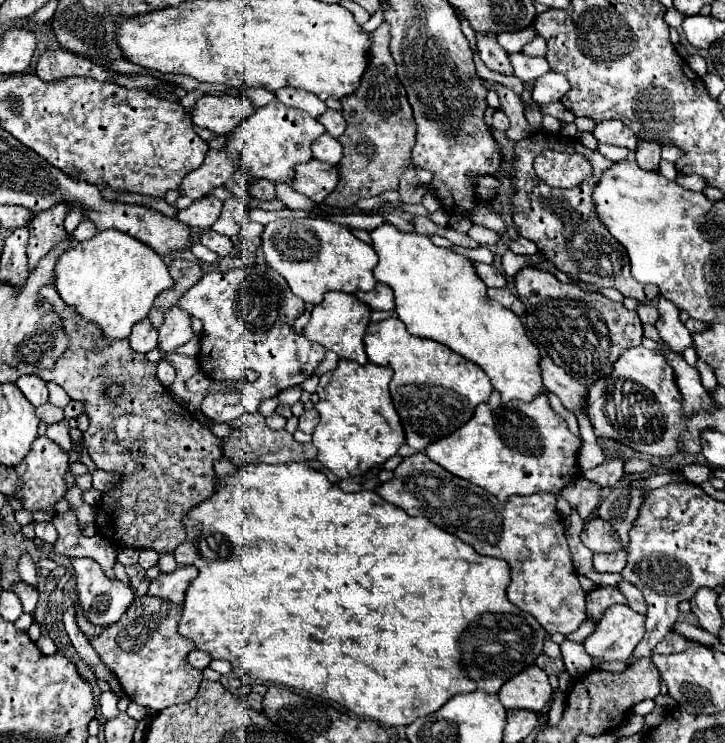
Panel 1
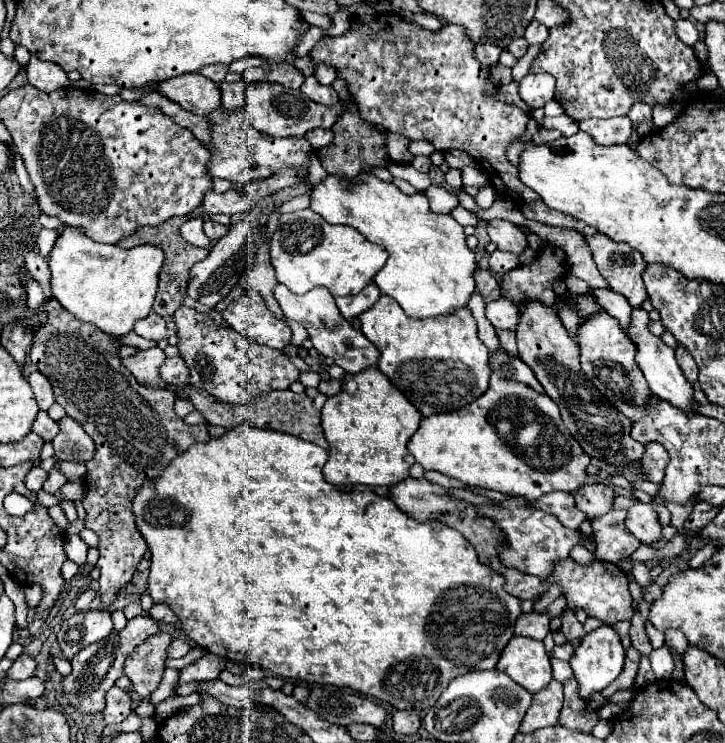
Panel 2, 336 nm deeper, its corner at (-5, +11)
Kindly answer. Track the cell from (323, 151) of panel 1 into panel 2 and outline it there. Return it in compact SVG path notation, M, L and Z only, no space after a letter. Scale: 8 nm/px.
M313 129L311 133L305 133L305 139L311 143L311 147L317 151L317 149L323 149L327 145L331 145L333 141L333 133L327 131L327 129Z

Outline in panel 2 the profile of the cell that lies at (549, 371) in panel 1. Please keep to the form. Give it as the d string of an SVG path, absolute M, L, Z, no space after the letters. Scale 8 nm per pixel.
M497 299L497 301L489 301L485 305L485 317L493 323L495 329L517 329L519 323L519 311L515 309L515 305L509 299Z

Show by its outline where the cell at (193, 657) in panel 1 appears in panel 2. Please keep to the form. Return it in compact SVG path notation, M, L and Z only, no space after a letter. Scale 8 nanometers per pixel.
M177 637L177 639L171 641L171 645L169 645L169 649L167 649L167 657L173 657L173 659L185 657L189 651L191 651L191 645L189 645L185 639Z

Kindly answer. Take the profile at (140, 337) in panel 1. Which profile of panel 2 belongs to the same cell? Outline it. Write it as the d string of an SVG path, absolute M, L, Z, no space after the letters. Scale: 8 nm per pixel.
M149 313L145 319L137 321L133 331L143 337L143 339L149 339L149 341L161 341L167 337L167 325L165 325L165 319L157 313Z

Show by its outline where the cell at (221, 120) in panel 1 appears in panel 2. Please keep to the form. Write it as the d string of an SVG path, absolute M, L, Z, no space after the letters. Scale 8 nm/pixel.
M191 73L183 77L173 77L157 85L159 93L167 99L179 103L185 111L195 115L207 115L221 105L219 85L201 73Z

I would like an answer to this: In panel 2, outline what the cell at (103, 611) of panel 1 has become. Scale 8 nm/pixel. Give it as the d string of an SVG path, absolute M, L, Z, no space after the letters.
M109 611L75 613L71 619L67 619L61 625L57 633L57 641L59 641L63 657L71 661L75 653L81 651L81 647L107 639L111 631L113 631L113 623L111 623Z

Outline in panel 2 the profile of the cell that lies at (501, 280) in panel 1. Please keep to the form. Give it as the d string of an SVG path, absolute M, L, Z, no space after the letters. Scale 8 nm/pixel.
M539 301L523 303L519 313L517 349L519 357L523 357L523 361L535 371L535 377L547 395L559 405L563 423L591 459L601 459L613 467L639 463L643 459L645 447L629 435L631 421L623 417L623 413L619 413L619 409L615 409L615 405L611 405L585 377L579 365L579 345L569 337L567 329L563 329L553 307L545 307Z

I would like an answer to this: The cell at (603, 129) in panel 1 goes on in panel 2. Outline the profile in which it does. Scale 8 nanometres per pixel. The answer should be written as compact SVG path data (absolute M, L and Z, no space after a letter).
M611 117L599 121L579 121L579 129L589 133L599 145L623 145L629 143L633 125L629 117Z

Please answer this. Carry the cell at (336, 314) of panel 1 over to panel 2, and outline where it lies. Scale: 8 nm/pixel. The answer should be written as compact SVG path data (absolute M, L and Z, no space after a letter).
M277 283L275 289L273 289L273 295L279 303L279 307L283 309L283 315L289 319L289 321L297 321L301 323L307 333L309 333L309 339L313 343L313 347L325 355L325 357L331 357L335 361L335 365L339 365L345 373L349 375L355 375L363 369L369 369L369 367L377 367L377 361L379 361L379 349L375 349L375 345L371 345L371 341L367 341L361 331L355 331L351 327L351 323L347 319L341 317L337 305L335 305L335 297L331 293L327 293L327 289L323 287L315 287L303 295L295 295L291 293L285 285Z

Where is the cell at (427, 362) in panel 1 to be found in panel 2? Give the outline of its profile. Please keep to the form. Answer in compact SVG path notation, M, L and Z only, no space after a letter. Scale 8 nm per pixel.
M381 295L371 309L359 315L359 321L363 335L381 351L379 369L423 413L423 417L461 409L487 391L491 377L489 349L479 341L477 325L469 309L455 309L455 313L447 313L447 317L427 317L419 321L407 317L393 297Z

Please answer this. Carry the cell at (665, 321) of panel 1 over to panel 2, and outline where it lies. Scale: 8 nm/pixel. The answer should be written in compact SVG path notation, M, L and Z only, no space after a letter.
M681 345L677 347L675 357L677 357L677 363L679 363L679 367L681 367L683 375L687 377L687 381L697 383L697 365L695 365L695 361L689 357L689 353L687 353Z

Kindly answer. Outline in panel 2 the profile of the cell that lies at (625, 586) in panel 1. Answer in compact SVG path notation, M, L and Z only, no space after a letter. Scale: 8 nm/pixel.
M665 629L665 637L667 637L665 647L673 649L673 651L675 651L679 657L683 657L683 653L685 653L685 651L687 651L687 647L689 647L687 637L685 637L683 633L675 631L675 629Z

